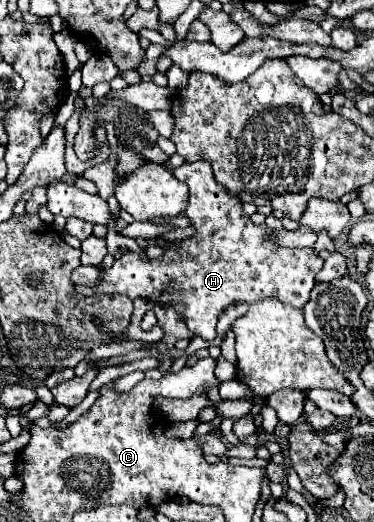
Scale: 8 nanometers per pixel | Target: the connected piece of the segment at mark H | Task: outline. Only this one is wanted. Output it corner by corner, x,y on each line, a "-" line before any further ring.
203,161
185,163
173,171
181,181
189,185
189,207
185,215
191,219
191,225
197,229
193,239
185,239
179,245
179,251
167,249
163,257
153,261
141,261
137,253
125,253
116,259
111,268
105,269
101,287
75,287
81,295
101,295
101,293
119,293
129,299
145,297
155,303
183,301
187,303
187,327
193,335
213,341
217,337
219,315
233,303
259,303
265,299
277,299
291,307
303,307
309,299
311,289
315,287
315,275
323,267
323,259
309,247
303,249
281,249
273,245
267,235
271,233
265,225
253,225
249,217
241,215
241,201
235,199
229,191
223,191
211,175
211,165

